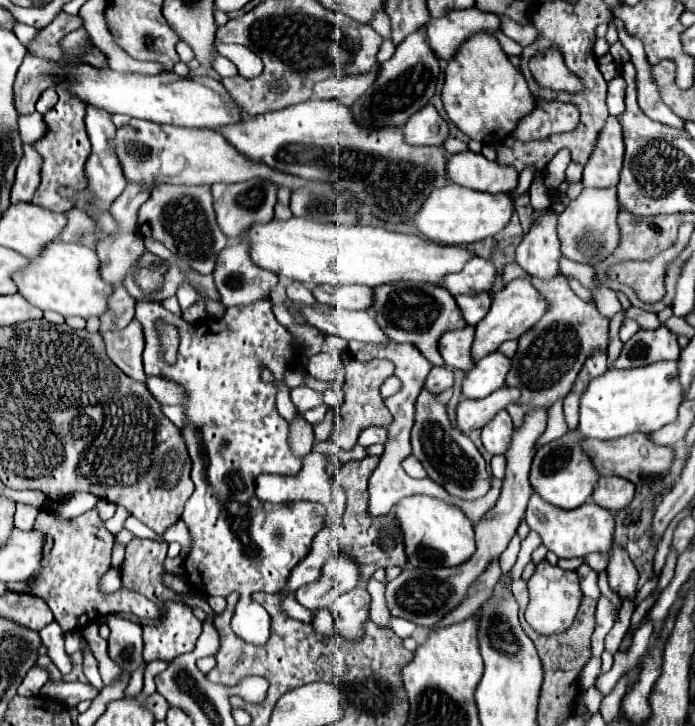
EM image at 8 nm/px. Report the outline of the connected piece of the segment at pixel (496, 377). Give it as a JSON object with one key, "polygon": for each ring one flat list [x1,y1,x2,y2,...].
{"polygon":[[494,351,478,361,478,365,466,373,464,379,464,397,466,399,482,399,496,389,500,389,506,381,506,375,512,367,510,357,506,357,502,351]]}

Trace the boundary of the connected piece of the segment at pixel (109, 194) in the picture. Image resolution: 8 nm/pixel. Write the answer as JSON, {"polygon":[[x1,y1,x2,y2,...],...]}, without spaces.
{"polygon":[[86,107,86,131,88,131,88,137,90,137,90,143,92,143,92,155,90,159,86,161,86,177,88,177,88,191,92,191,98,199,92,201,98,209,106,211,106,205,110,201,114,201,122,191,124,187,128,185,128,181,124,179,124,173,122,173,122,167,120,167,120,161,118,161,118,155,114,153,114,137,116,137,116,125,112,123,112,115,108,111,100,111,96,107]]}

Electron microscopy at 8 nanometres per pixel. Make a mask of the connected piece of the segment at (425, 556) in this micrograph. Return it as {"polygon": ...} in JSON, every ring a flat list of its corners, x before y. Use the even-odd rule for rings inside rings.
{"polygon":[[412,495,402,499,394,507,394,517,404,531,406,555,410,565,414,567,454,567,466,563,474,551,474,525,464,513,448,503,440,503,440,499,430,499,426,495],[420,545,422,545,422,561,420,561]]}

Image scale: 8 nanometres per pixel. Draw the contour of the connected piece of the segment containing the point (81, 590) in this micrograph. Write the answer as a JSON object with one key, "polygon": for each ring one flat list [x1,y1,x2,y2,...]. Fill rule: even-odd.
{"polygon":[[90,509,72,521,60,519,60,515,52,511,40,511,34,521,34,529,44,535,40,571,32,581,18,581,18,583,10,581,6,583,6,587,10,591,32,593,44,599,50,611,54,613,54,621,58,621,64,633,82,629,88,623,96,621,100,615,110,613,130,611,138,617,148,619,160,617,158,605,154,605,140,593,120,589,112,595,104,595,98,591,100,577,110,569,110,551,114,545,114,535,104,527,102,519,96,515,96,509]]}

